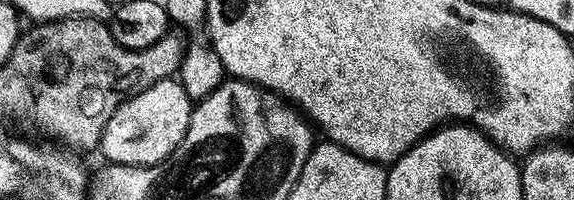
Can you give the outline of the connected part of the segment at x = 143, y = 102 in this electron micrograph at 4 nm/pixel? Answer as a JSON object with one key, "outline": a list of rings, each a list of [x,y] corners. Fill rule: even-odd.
{"outline":[[[176,77],[159,80],[151,84],[151,88],[126,98],[125,103],[111,116],[111,120],[107,120],[105,131],[101,134],[99,154],[105,157],[106,163],[119,166],[155,166],[166,161],[180,147],[193,115],[193,107],[194,103]]]}

